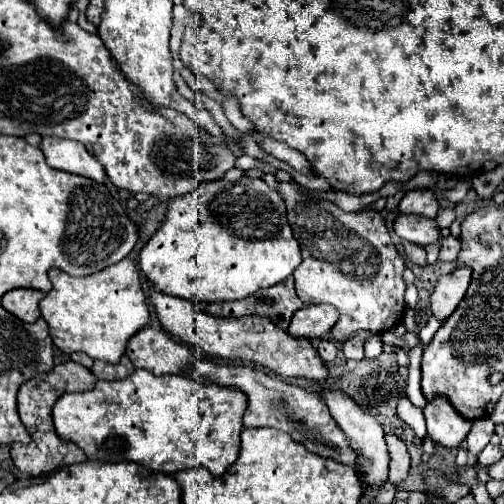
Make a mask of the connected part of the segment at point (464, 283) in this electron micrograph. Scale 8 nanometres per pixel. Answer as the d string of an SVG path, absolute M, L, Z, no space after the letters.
M464 266L464 268L456 268L452 274L438 278L430 294L430 308L440 322L444 322L462 302L470 284L470 276L472 276L472 270Z

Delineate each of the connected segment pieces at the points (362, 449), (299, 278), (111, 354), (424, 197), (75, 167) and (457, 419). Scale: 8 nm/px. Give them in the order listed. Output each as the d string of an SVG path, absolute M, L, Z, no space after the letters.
M324 390L324 392L320 392L320 398L328 406L330 416L344 430L350 446L354 446L354 450L358 454L358 466L360 466L362 480L370 486L370 494L374 494L380 488L380 484L388 478L388 452L386 452L382 424L374 416L364 412L364 408L358 406L358 402L354 398L350 398L348 394L342 394L342 390Z
M278 182L276 192L282 196L288 208L288 224L300 242L302 248L302 264L298 270L294 270L294 280L296 280L296 294L302 298L304 304L332 304L338 312L340 318L336 326L330 330L338 342L344 342L346 336L350 336L356 330L372 330L372 332L384 332L392 326L396 326L402 320L404 314L404 280L402 272L406 270L404 258L396 252L388 228L378 212L344 212L336 204L322 200L322 198L312 198L306 196L296 188L292 182Z
M138 252L84 278L74 278L60 268L52 268L48 278L52 290L40 302L40 312L48 322L54 344L66 354L86 352L94 360L118 364L128 340L148 326L150 312L142 292Z
M410 190L400 202L400 212L420 214L424 218L436 218L438 200L436 200L434 192L430 192L430 190Z
M50 136L50 138L42 138L40 148L46 156L48 166L90 178L98 184L104 184L106 172L102 170L102 166L96 162L96 158L80 142Z
M434 396L432 400L428 400L424 416L428 436L444 448L458 448L472 428L472 422L466 422L466 418L462 418L462 414L454 410L446 396Z

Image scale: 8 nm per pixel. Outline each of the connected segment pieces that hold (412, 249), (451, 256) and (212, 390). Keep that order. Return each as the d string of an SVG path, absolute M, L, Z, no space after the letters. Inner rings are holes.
M404 240L404 242L402 242L402 248L404 248L404 256L406 256L412 264L416 264L416 266L424 266L424 264L426 264L426 252L424 252L422 246Z
M452 234L444 236L442 242L440 242L440 256L438 256L438 260L442 260L442 262L454 262L456 256L458 256L458 252L460 252L460 246L462 246L460 238L454 238Z
M134 370L124 380L98 380L90 392L70 392L54 404L54 428L62 440L78 444L88 458L104 462L136 462L152 472L176 474L192 466L206 468L212 476L222 476L238 458L242 414L248 406L246 394L232 386L220 386L208 380L194 380L186 374L170 378L154 376L148 370Z

